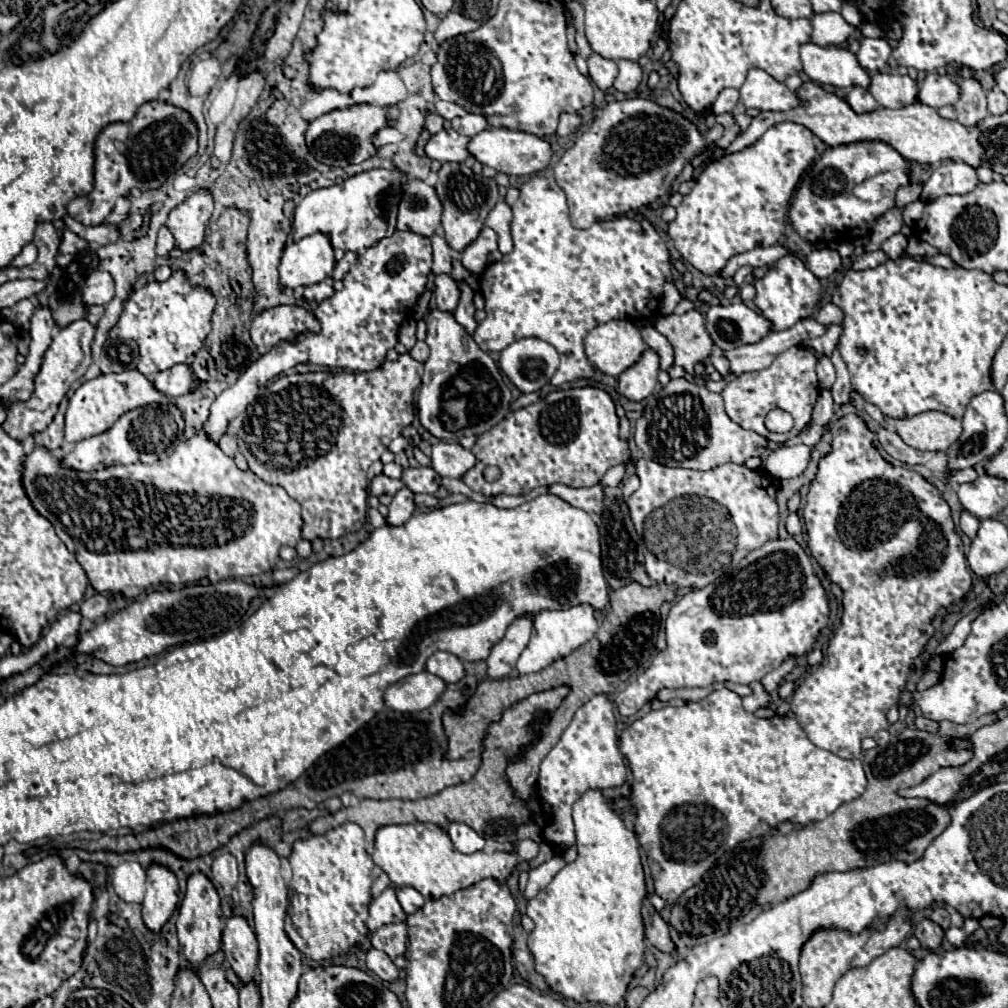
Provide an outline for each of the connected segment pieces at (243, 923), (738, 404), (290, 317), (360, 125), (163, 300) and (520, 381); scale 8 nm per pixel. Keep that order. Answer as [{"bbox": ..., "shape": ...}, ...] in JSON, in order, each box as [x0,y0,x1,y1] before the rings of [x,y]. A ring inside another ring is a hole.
[{"bbox":[221,916,259,986],"shape":[[[233,916],[225,922],[221,950],[243,986],[255,980],[259,960],[257,938],[245,918]]]},{"bbox":[721,346,819,444],"shape":[[[793,346],[793,348],[787,348],[785,352],[781,352],[781,356],[777,356],[777,360],[773,360],[773,364],[769,368],[737,376],[721,392],[727,416],[733,422],[741,424],[741,428],[753,430],[775,444],[797,436],[801,430],[805,430],[809,426],[811,412],[813,412],[813,406],[819,396],[819,388],[817,388],[819,382],[817,382],[817,374],[815,374],[815,364],[817,364],[817,358],[815,358],[813,350],[809,350],[805,346]],[[773,408],[783,408],[793,416],[795,426],[787,434],[771,434],[765,428],[763,418]]]},{"bbox":[251,306,319,354],"shape":[[[277,306],[255,316],[251,338],[259,354],[265,354],[281,340],[293,340],[303,330],[319,332],[319,322],[311,312],[299,306]]]},{"bbox":[305,104,391,168],"shape":[[[355,104],[345,110],[333,110],[319,118],[315,118],[309,124],[309,130],[305,134],[307,146],[311,154],[329,166],[345,168],[349,164],[359,164],[371,156],[377,154],[377,148],[373,146],[373,138],[379,130],[387,128],[391,124],[389,108],[387,106],[375,106],[375,104]]]},{"bbox":[111,270,215,376],"shape":[[[173,270],[169,280],[151,280],[129,296],[119,322],[111,328],[111,338],[135,340],[141,354],[137,370],[145,376],[153,376],[175,364],[189,362],[195,352],[199,352],[205,336],[211,332],[213,310],[215,296],[209,288],[193,286],[183,270]]]},{"bbox":[499,338,559,392],"shape":[[[523,338],[501,352],[499,368],[521,392],[541,390],[559,366],[557,350],[539,338]]]}]

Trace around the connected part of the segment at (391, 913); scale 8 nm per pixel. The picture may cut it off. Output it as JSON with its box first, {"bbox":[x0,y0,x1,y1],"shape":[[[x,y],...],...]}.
{"bbox":[367,888,407,932],"shape":[[[385,888],[383,894],[379,898],[375,898],[369,906],[369,918],[367,918],[367,928],[369,932],[375,932],[377,928],[391,924],[391,922],[403,922],[407,918],[407,914],[403,912],[395,890],[393,888]]]}

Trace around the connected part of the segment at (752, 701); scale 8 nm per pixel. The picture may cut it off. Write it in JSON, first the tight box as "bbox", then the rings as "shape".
{"bbox":[743,681,770,713],"shape":[[[759,681],[751,683],[750,688],[752,689],[751,696],[743,698],[743,704],[745,704],[747,712],[754,713],[755,710],[759,710],[759,708],[769,704],[770,695]]]}

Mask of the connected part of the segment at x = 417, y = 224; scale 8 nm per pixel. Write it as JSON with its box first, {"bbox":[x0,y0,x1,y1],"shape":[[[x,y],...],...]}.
{"bbox":[397,178,443,238],"shape":[[[413,178],[405,180],[401,192],[403,198],[399,202],[397,228],[411,230],[431,238],[435,228],[441,224],[441,210],[443,210],[433,186]]]}

